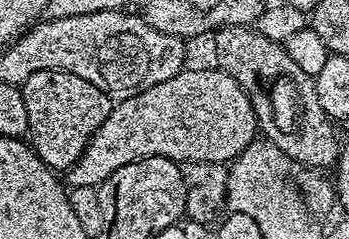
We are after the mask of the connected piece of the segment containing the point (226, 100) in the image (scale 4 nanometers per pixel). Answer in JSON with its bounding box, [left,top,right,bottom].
[65,67,257,188]

